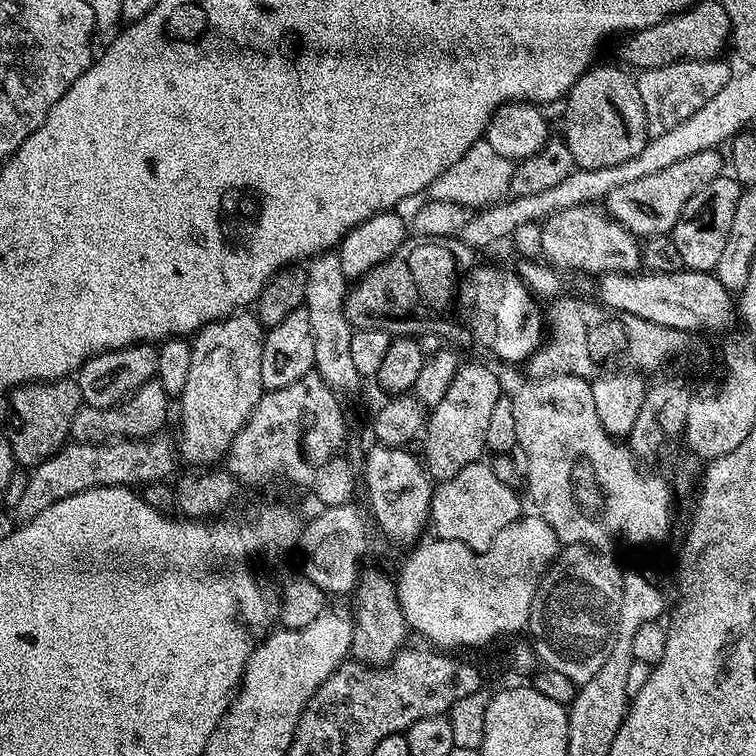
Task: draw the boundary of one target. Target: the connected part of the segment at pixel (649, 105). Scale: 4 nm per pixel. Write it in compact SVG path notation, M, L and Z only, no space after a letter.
M724 58L714 60L679 60L666 66L643 69L636 76L638 94L642 94L642 106L646 110L649 137L666 134L666 130L674 130L690 114L698 114L726 82L730 82L734 75L734 68L724 61Z

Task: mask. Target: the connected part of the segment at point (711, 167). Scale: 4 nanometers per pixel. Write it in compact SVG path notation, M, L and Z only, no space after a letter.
M707 148L698 154L690 154L690 158L682 158L682 162L674 162L674 166L666 166L666 170L658 170L658 174L646 174L646 178L637 178L627 186L618 186L618 190L610 190L610 194L604 197L603 207L613 220L617 220L627 232L637 238L667 236L678 222L686 202L690 202L690 198L694 198L698 190L702 190L725 171L726 160L723 155L720 157L720 154L719 151Z

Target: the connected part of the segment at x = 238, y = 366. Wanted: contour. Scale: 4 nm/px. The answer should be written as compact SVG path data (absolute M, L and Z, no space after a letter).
M241 310L226 316L222 320L215 320L212 324L208 324L205 328L195 333L194 339L191 341L192 357L190 358L190 375L186 381L186 390L178 397L180 404L180 436L178 435L178 456L181 461L184 460L188 466L212 466L217 462L223 461L228 455L228 447L234 442L234 438L238 434L238 430L242 430L242 426L250 418L250 414L254 410L254 406L258 406L260 397L264 395L266 389L262 382L262 346L266 329L260 325L258 318L248 310Z

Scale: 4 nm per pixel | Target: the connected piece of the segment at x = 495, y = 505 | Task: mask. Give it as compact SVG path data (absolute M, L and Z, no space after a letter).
M484 462L468 464L454 478L441 480L432 494L431 527L436 527L435 535L442 540L462 542L467 548L484 552L522 514L517 489L501 482L491 466Z

